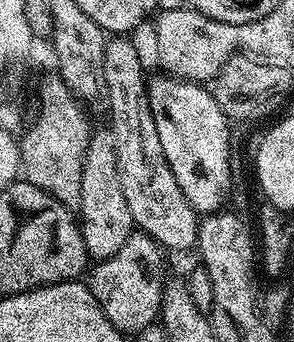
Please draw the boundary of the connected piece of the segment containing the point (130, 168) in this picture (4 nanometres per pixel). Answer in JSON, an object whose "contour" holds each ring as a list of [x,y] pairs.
{"contour":[[[125,36],[110,37],[105,44],[103,60],[103,76],[107,80],[109,97],[107,119],[117,157],[119,184],[123,184],[127,209],[131,211],[133,225],[140,233],[152,236],[158,246],[166,251],[192,251],[198,245],[199,215],[191,208],[187,196],[183,196],[183,188],[175,184],[167,156],[163,156],[163,144],[159,144],[159,132],[149,107],[147,73],[141,67],[141,58],[129,40]]]}

